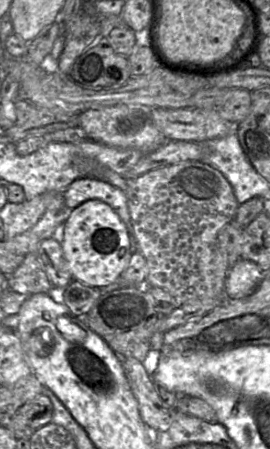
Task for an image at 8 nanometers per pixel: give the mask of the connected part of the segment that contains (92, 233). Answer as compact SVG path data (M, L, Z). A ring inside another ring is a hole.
M88 200L68 211L59 232L60 244L72 279L90 287L107 287L119 279L131 257L128 231L118 214L105 202Z

